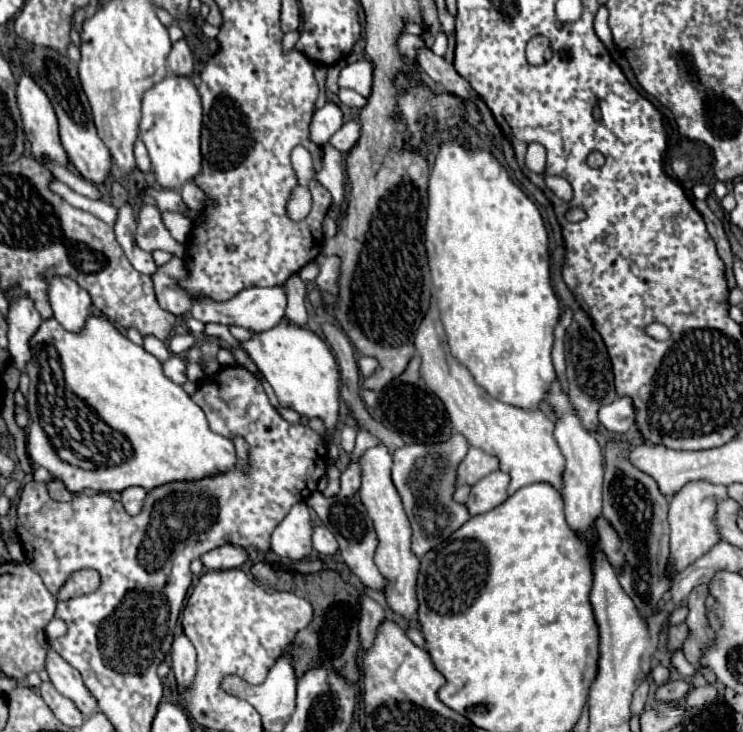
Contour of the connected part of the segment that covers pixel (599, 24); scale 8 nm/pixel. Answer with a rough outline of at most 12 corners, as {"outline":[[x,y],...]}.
{"outline":[[605,6],[595,16],[595,32],[599,40],[615,52],[613,36],[607,26]]}

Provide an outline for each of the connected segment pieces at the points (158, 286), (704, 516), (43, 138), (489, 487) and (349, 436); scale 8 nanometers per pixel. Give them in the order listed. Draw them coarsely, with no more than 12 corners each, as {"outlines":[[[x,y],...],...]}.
{"outlines":[[[173,256],[151,276],[163,310],[181,316],[191,298],[177,286],[187,274]],[[689,482],[669,504],[677,572],[721,534],[715,512],[725,486]],[[29,72],[19,76],[17,104],[33,156],[65,166],[55,110]],[[491,472],[471,488],[471,516],[507,500],[509,476]],[[351,426],[341,430],[341,448],[351,454],[357,430]]]}

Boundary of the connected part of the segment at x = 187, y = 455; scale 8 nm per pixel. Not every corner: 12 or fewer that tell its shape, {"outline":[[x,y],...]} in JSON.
{"outline":[[107,318],[31,338],[27,452],[69,492],[235,468]]}

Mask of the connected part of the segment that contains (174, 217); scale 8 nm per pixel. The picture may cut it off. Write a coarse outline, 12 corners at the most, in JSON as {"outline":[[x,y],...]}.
{"outline":[[163,212],[163,224],[183,244],[191,230],[185,212]]}

